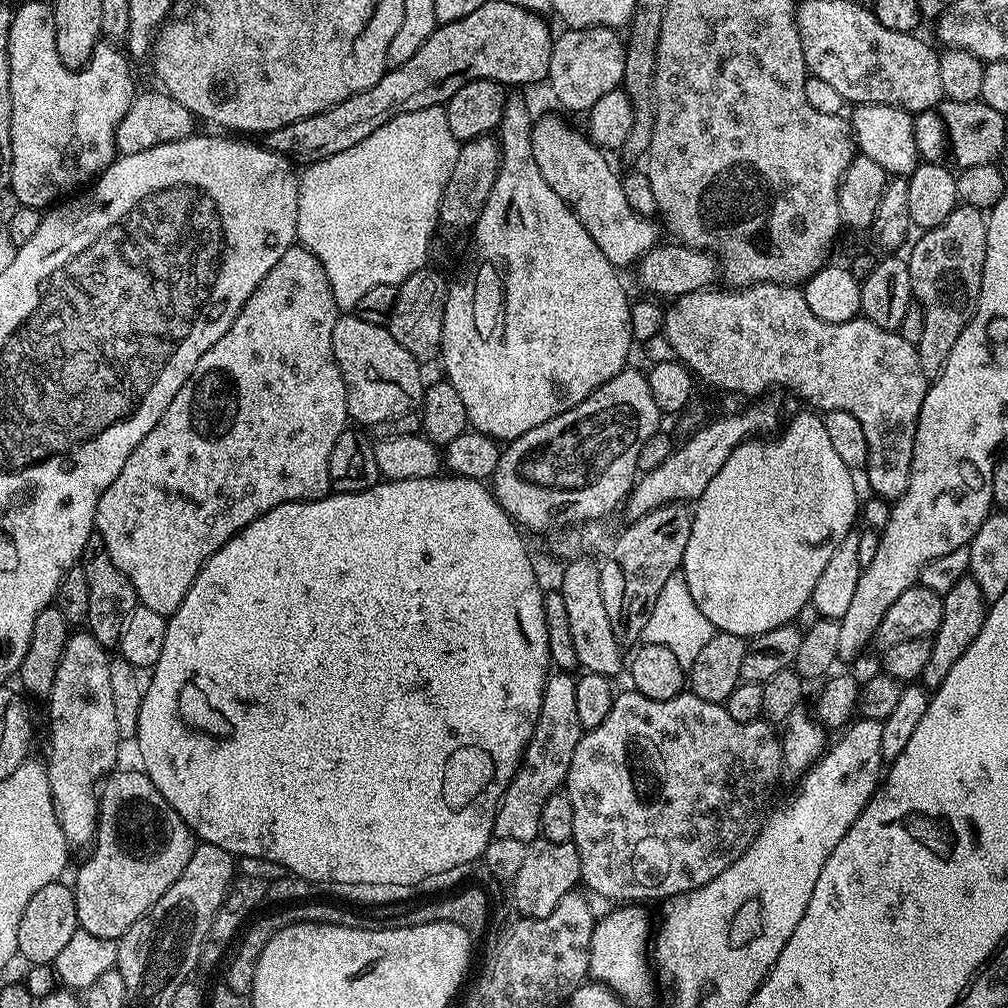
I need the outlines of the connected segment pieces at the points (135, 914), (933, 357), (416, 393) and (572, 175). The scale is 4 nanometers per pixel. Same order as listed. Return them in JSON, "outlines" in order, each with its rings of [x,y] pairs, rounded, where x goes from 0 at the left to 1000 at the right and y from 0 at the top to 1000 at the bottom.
{"outlines":[[[[139,764],[119,765],[112,765],[101,779],[99,813],[95,817],[95,831],[89,841],[91,846],[87,854],[76,863],[73,876],[76,918],[97,932],[114,935],[124,929],[129,919],[133,919],[133,915],[140,913],[155,898],[157,891],[161,891],[161,887],[165,887],[173,875],[177,875],[196,836],[185,814],[173,805],[169,796],[165,796],[165,792],[161,792],[161,788],[157,788],[149,771]]],[[[953,201],[942,212],[942,216],[938,216],[938,220],[935,220],[930,226],[922,226],[916,231],[917,234],[905,246],[905,251],[900,251],[899,257],[901,267],[903,268],[903,284],[905,285],[906,295],[911,299],[914,306],[917,307],[917,318],[915,319],[915,339],[909,342],[909,349],[913,352],[915,359],[915,367],[922,371],[932,371],[937,366],[938,355],[942,355],[942,347],[946,347],[946,339],[950,339],[950,331],[954,331],[954,327],[962,319],[962,315],[968,311],[968,301],[972,295],[974,288],[974,272],[976,271],[976,261],[978,260],[978,228],[980,220],[977,211],[971,206],[963,206],[958,201]]],[[[355,312],[334,313],[329,346],[333,362],[337,365],[341,382],[345,388],[345,412],[352,420],[353,417],[357,420],[354,422],[378,421],[384,417],[413,409],[420,402],[423,376],[421,377],[420,371],[417,370],[418,358],[411,356],[407,347],[403,347],[403,343],[395,340],[382,322],[363,319]]],[[[540,115],[531,120],[528,124],[528,148],[530,149],[530,161],[534,161],[534,169],[542,181],[563,202],[563,206],[581,224],[581,232],[593,240],[593,248],[605,256],[605,260],[613,268],[619,268],[622,262],[630,263],[637,257],[646,246],[651,245],[656,237],[655,230],[651,227],[651,218],[633,212],[621,200],[621,188],[616,172],[611,172],[607,168],[607,163],[602,159],[600,152],[587,142],[586,138],[578,130],[570,131],[567,127],[563,127],[552,115]]]]}

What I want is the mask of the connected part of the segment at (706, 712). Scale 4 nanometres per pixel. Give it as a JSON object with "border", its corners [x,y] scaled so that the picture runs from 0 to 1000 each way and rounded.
{"border":[[[630,685],[622,686],[616,690],[614,688],[608,693],[605,708],[601,708],[601,716],[597,716],[597,720],[580,725],[576,729],[573,744],[569,746],[562,775],[562,788],[569,804],[566,836],[571,838],[575,848],[575,871],[578,880],[583,880],[582,884],[586,888],[596,889],[605,895],[658,895],[665,889],[677,889],[681,885],[700,879],[700,875],[712,871],[712,867],[716,867],[720,859],[727,857],[749,835],[750,828],[754,826],[767,801],[766,789],[770,786],[770,777],[773,776],[774,766],[776,767],[778,762],[778,744],[771,723],[761,714],[755,712],[748,716],[732,716],[724,712],[718,698],[700,696],[685,685],[680,685],[664,694],[650,694],[641,692]]]}

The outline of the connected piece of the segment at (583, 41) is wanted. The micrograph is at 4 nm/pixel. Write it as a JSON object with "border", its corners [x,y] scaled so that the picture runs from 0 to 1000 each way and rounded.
{"border":[[[569,28],[560,30],[557,36],[555,33],[551,37],[542,83],[543,86],[548,86],[548,91],[558,106],[564,107],[567,111],[582,112],[589,105],[589,101],[597,97],[597,93],[605,93],[605,89],[618,84],[621,44],[615,35],[609,28]]]}

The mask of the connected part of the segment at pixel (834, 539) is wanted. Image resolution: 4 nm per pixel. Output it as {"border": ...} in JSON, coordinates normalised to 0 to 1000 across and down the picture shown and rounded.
{"border":[[[798,408],[802,409],[792,410],[786,418],[783,416],[781,418],[782,426],[780,426],[780,421],[777,428],[769,435],[759,436],[762,437],[759,440],[756,438],[757,436],[747,435],[732,441],[728,450],[724,450],[724,454],[720,454],[720,462],[716,462],[716,466],[712,466],[712,470],[708,470],[708,478],[704,478],[704,482],[700,482],[694,495],[689,497],[685,538],[681,538],[677,570],[685,585],[685,593],[688,593],[692,605],[696,605],[696,609],[700,609],[707,624],[723,627],[729,631],[749,633],[764,625],[772,625],[778,619],[787,618],[791,614],[793,606],[804,598],[808,589],[808,581],[812,581],[812,573],[815,573],[819,560],[823,558],[823,554],[827,554],[833,539],[842,535],[844,528],[841,527],[844,526],[845,519],[849,516],[849,507],[853,504],[853,496],[849,493],[849,476],[845,473],[848,472],[846,465],[841,464],[839,458],[835,458],[835,454],[831,454],[831,449],[828,448],[822,433],[819,432],[816,416],[809,408]]]}

